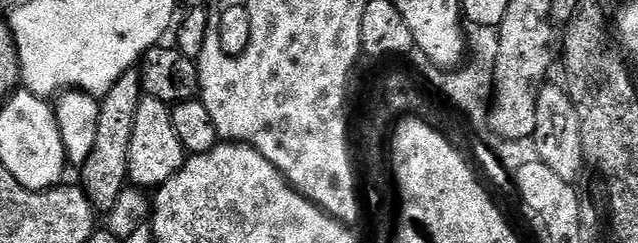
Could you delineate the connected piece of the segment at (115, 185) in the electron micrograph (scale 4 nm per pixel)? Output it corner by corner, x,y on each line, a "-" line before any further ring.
131,69
115,82
111,92
100,99
99,129
95,131
95,145
91,147
91,156
87,156
87,160
79,168
81,190
87,200
91,200
98,215
108,216
115,208
121,193
127,188
131,132
135,132
135,112
139,112
142,97
142,75
136,69

